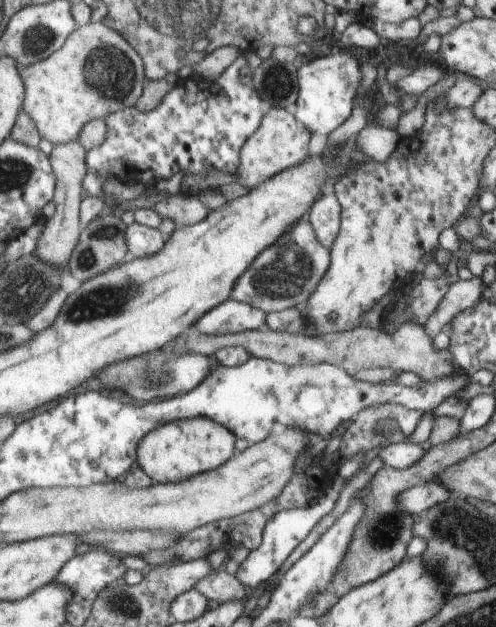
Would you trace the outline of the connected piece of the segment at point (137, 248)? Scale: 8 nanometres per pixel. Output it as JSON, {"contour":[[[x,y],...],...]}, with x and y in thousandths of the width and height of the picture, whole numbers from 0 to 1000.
{"contour":[[[270,354],[258,364],[258,391],[274,410],[288,411],[313,407],[333,396],[335,384],[317,364]]]}

